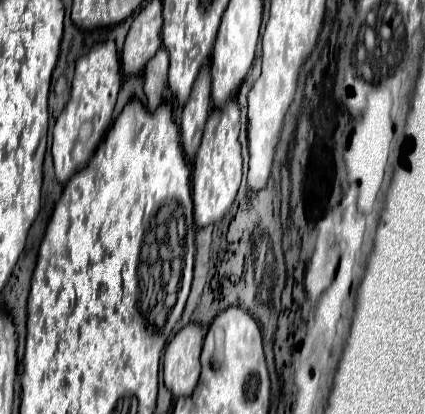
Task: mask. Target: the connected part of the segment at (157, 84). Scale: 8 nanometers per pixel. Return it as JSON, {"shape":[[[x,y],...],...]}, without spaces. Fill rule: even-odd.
{"shape":[[[162,47],[144,69],[144,93],[148,97],[148,111],[154,111],[162,103],[162,91],[168,75],[168,51]]]}

